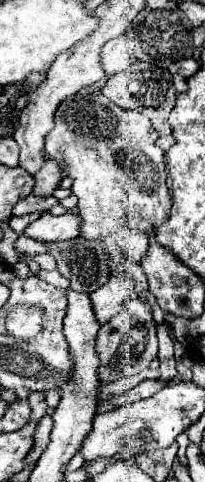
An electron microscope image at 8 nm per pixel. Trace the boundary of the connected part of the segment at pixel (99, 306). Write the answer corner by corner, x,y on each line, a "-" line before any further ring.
110,277
106,285
90,293
90,299
94,303
94,313
100,325
108,323
112,317
116,317
122,309
124,303
134,299
134,281
132,277

